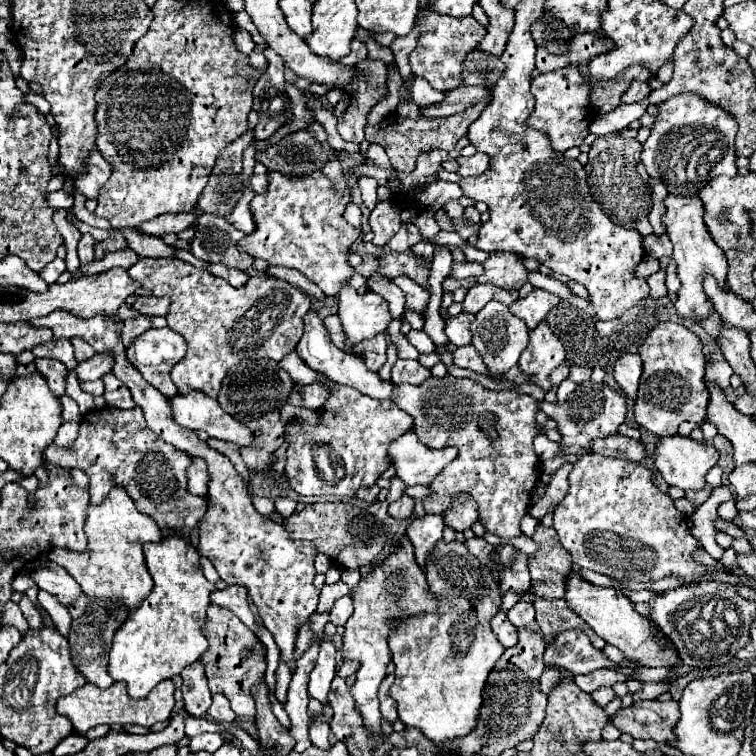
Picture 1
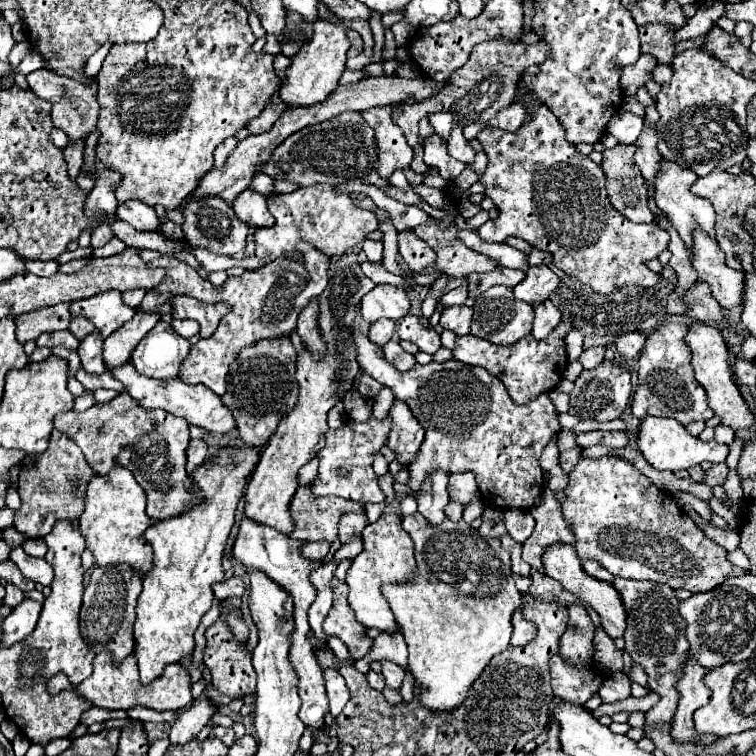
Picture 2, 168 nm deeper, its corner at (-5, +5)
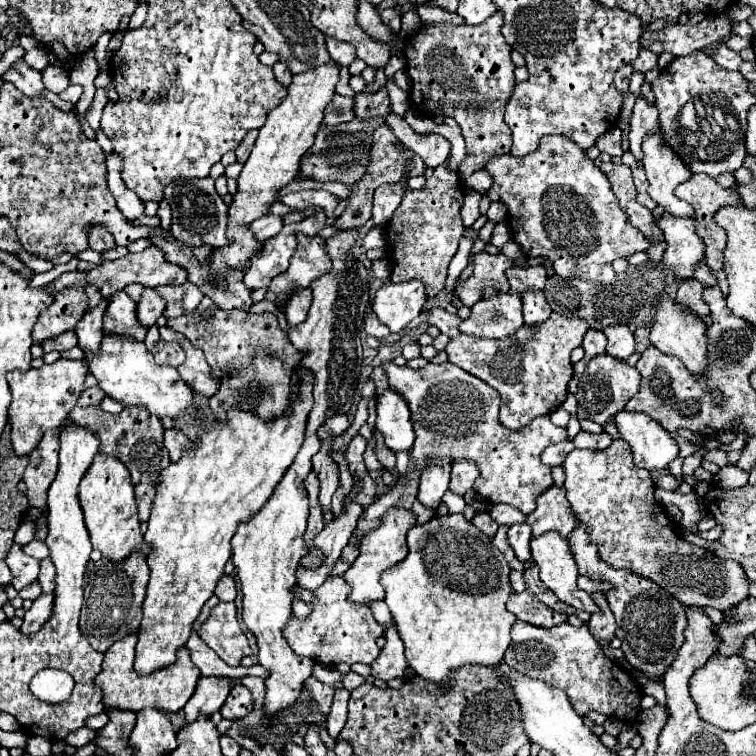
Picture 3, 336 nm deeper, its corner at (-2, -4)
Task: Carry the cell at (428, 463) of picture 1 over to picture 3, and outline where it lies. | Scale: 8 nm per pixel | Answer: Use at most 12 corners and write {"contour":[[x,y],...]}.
{"contour":[[399,392],[377,398],[377,430],[393,452],[415,442],[411,412]]}

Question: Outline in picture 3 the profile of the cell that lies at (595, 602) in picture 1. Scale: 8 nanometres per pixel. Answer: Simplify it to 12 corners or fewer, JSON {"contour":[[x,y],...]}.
{"contour":[[559,534],[531,538],[533,562],[557,598],[599,614],[577,588],[577,564]]}

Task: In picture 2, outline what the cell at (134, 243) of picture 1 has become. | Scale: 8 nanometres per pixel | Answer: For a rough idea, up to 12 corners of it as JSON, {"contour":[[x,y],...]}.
{"contour":[[142,201],[118,205],[116,215],[138,231],[158,231],[156,211]]}

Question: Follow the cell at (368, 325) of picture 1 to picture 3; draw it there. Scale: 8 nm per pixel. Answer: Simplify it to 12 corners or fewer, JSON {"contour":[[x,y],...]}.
{"contour":[[419,280],[385,282],[373,310],[391,332],[421,314],[427,300]]}

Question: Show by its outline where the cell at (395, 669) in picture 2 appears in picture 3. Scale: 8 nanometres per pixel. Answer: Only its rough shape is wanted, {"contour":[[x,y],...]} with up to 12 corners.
{"contour":[[395,624],[385,628],[379,658],[371,676],[401,678],[407,670],[405,648]]}

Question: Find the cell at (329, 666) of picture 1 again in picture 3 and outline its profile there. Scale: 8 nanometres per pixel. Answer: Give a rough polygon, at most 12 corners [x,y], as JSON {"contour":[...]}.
{"contour":[[335,692],[327,730],[337,738],[347,720],[349,692]]}

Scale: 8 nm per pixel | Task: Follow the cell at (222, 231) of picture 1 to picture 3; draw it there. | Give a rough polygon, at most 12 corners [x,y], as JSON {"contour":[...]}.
{"contour":[[211,178],[163,188],[171,234],[187,246],[225,246],[227,204]]}

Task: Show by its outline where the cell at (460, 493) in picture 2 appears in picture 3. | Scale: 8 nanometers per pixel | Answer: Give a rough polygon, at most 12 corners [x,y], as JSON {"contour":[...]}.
{"contour":[[453,462],[449,490],[463,496],[479,476],[475,462]]}

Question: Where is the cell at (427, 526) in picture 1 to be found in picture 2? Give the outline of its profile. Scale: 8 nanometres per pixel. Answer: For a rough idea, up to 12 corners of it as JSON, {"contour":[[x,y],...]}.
{"contour":[[432,473],[416,493],[428,525],[440,525],[448,505],[448,475]]}

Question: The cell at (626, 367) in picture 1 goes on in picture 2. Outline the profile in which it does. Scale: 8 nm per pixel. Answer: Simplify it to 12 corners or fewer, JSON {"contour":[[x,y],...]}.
{"contour":[[626,333],[616,339],[624,363],[640,357],[646,337]]}

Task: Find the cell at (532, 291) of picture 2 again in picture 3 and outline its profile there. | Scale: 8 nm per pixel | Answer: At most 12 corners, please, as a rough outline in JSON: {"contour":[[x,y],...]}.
{"contour":[[543,266],[507,270],[511,294],[543,290],[547,272]]}

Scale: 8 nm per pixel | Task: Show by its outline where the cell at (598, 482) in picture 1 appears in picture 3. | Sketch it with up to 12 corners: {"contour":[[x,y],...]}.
{"contour":[[623,438],[575,448],[567,500],[601,560],[685,606],[749,596],[735,560],[679,538]]}

